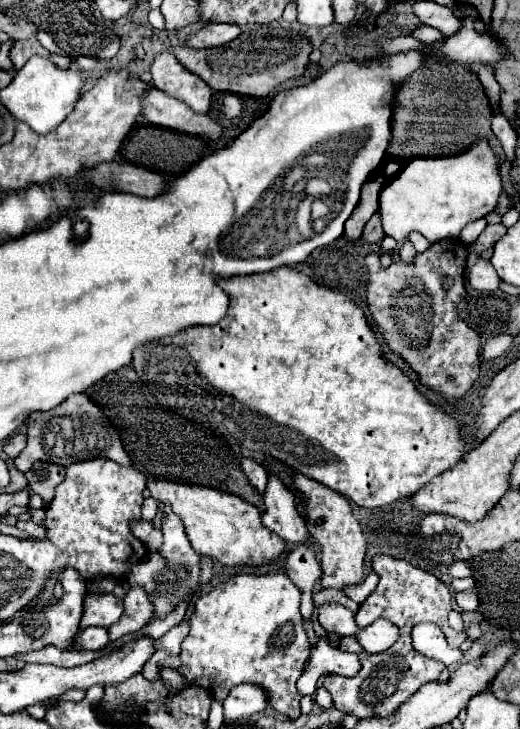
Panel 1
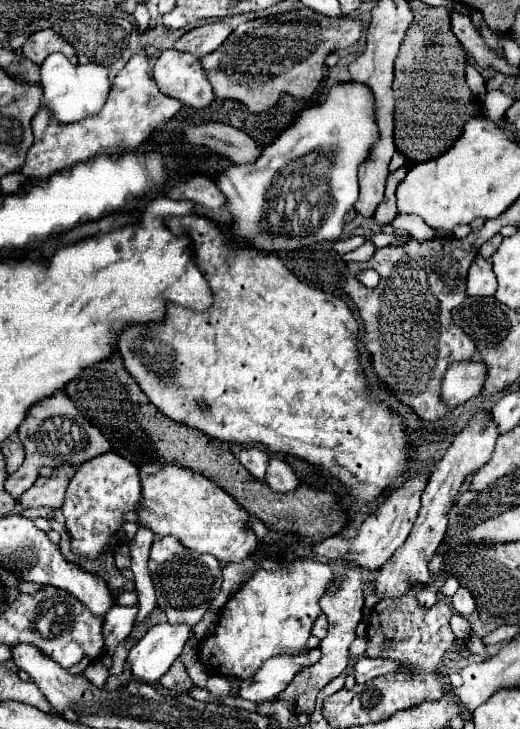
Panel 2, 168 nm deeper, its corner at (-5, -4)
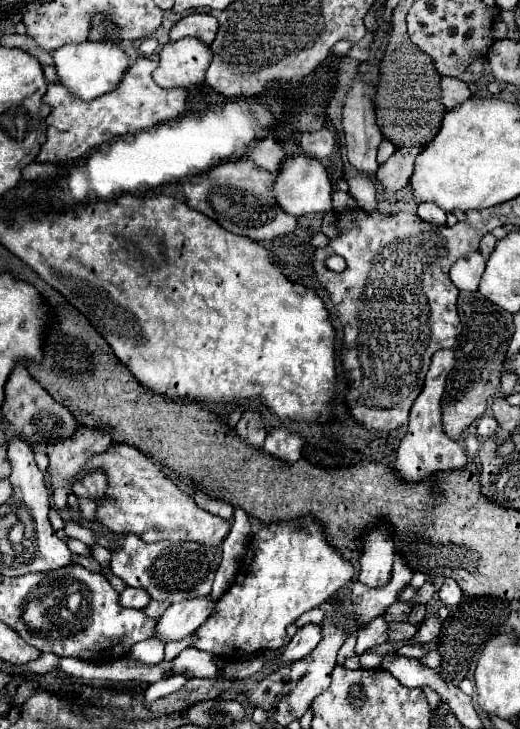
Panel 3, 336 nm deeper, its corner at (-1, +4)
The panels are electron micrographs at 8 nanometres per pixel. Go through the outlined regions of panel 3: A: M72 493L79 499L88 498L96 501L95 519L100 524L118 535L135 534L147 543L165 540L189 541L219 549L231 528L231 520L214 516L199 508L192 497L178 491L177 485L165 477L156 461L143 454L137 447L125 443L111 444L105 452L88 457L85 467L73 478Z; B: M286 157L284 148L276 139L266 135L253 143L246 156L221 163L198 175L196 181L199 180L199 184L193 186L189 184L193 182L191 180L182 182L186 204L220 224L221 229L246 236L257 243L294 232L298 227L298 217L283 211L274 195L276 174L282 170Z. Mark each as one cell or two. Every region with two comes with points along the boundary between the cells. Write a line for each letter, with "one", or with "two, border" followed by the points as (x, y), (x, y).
A: two, border (72, 483), (80, 480), (91, 470), (99, 470), (105, 476), (106, 488), (96, 501)
B: two, border (246, 156), (249, 156), (260, 167), (275, 174)

